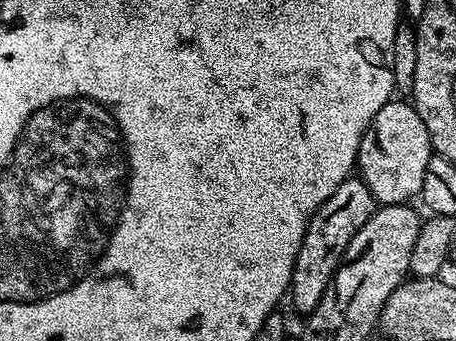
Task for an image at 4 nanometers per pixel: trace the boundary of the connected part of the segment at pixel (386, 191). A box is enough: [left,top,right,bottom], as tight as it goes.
[356,99,435,206]

